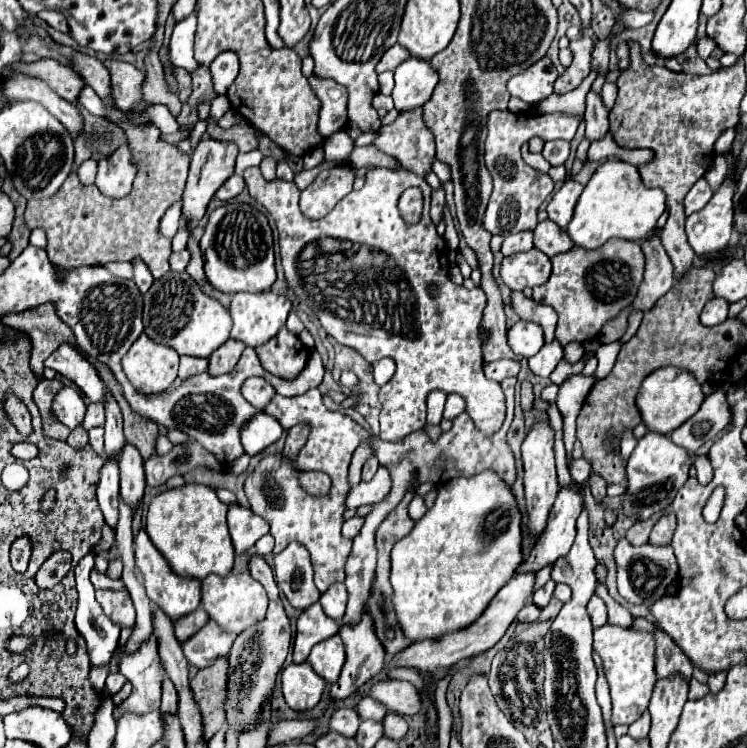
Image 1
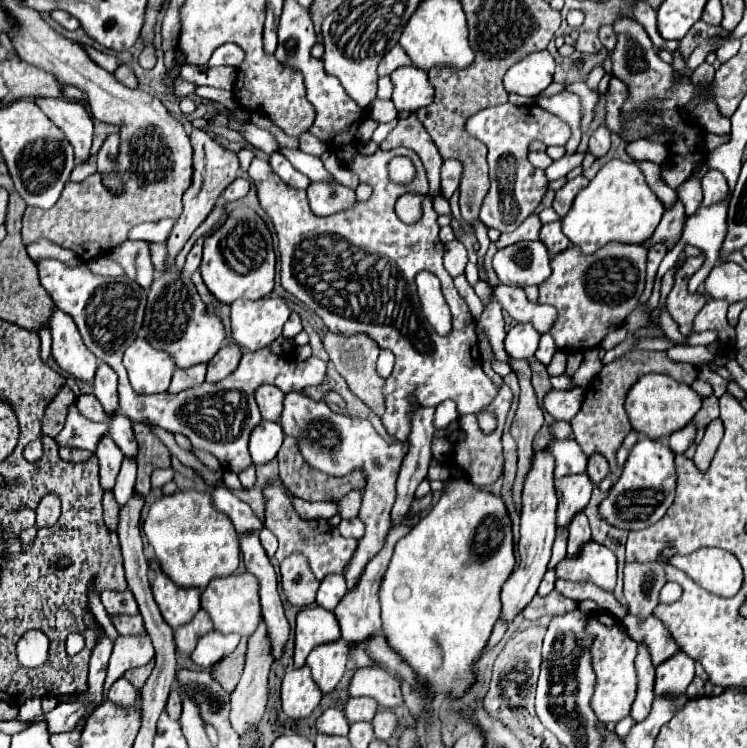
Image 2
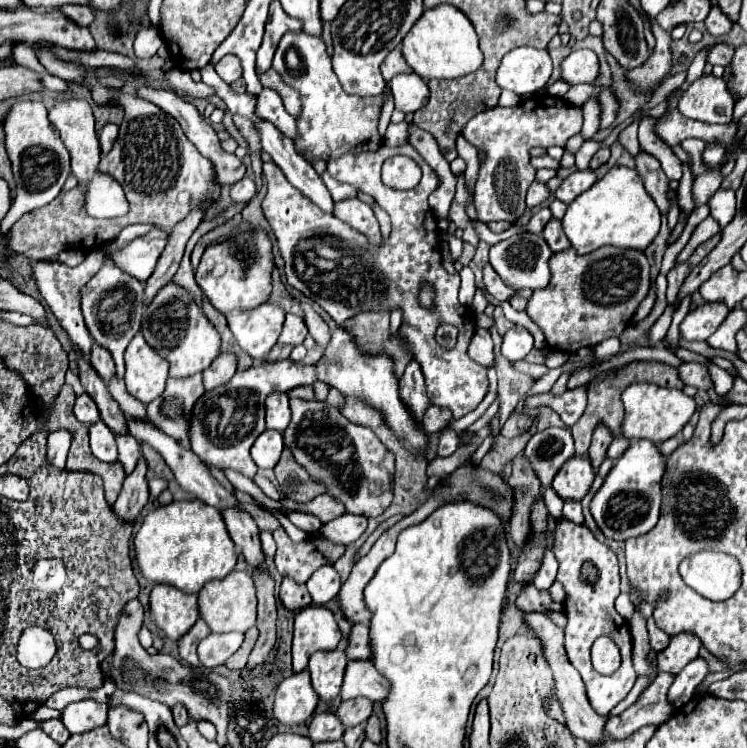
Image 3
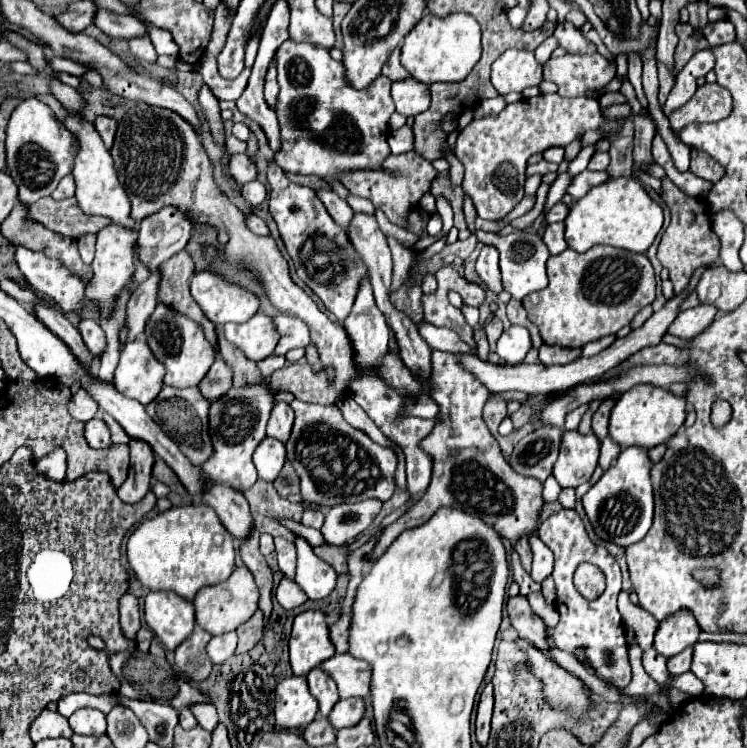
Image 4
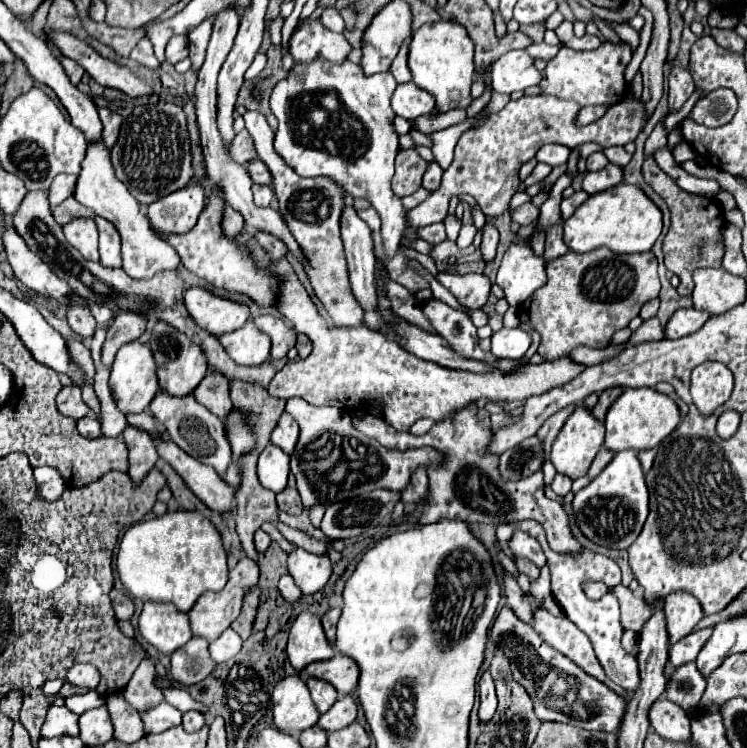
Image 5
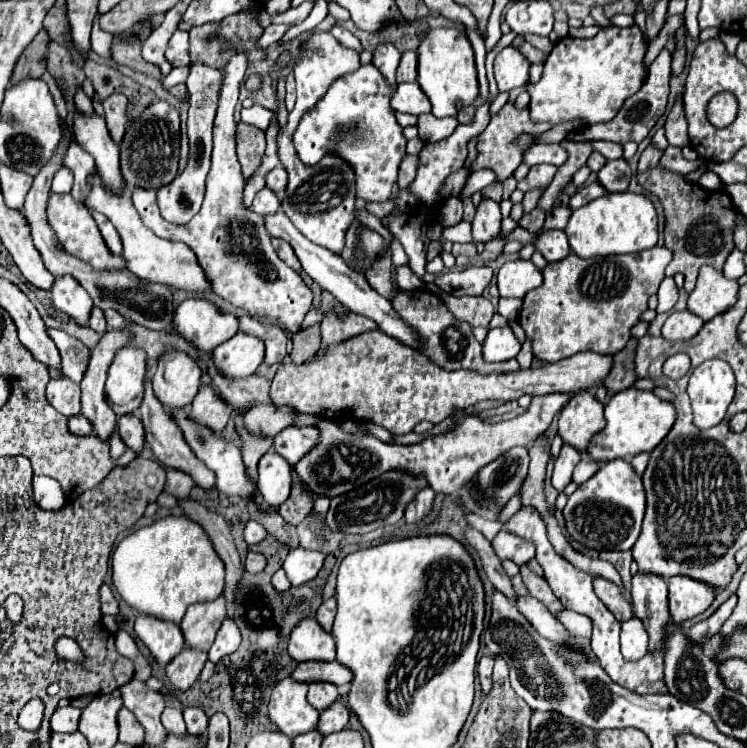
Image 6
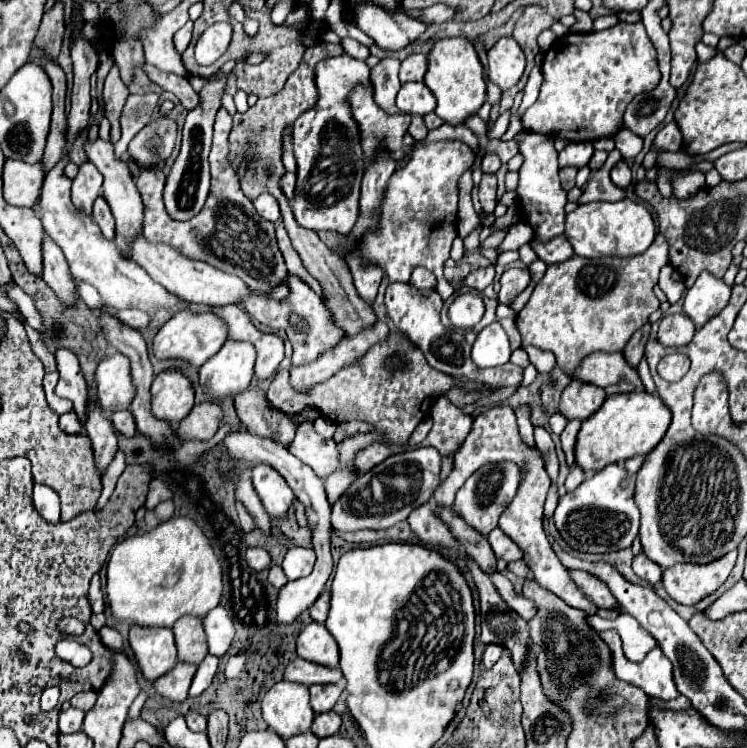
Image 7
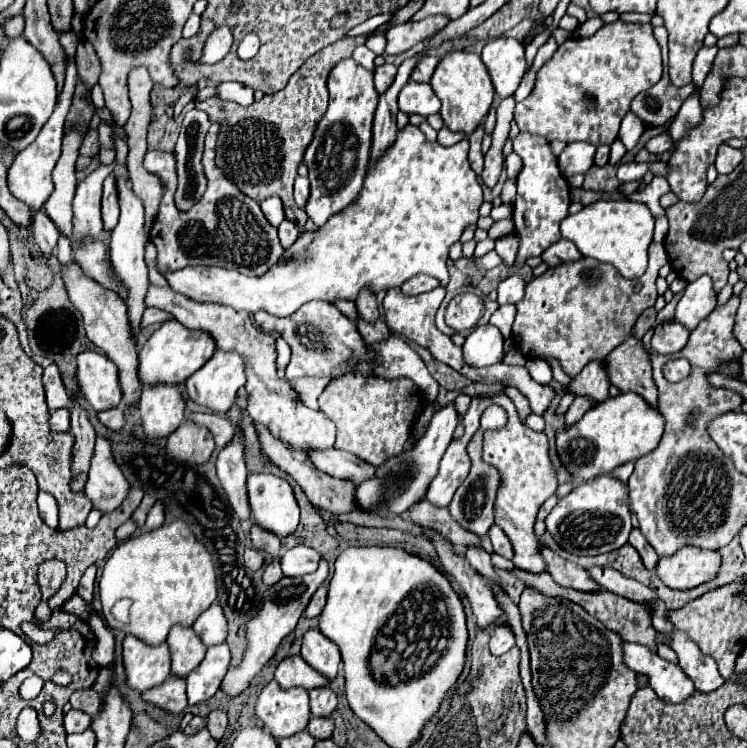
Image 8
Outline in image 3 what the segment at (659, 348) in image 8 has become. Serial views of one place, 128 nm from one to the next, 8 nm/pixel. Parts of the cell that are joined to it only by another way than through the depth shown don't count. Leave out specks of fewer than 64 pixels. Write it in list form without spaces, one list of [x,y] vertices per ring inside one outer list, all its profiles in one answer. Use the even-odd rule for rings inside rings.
[[[720,302],[702,304],[686,314],[686,318],[680,324],[680,334],[684,340],[708,340],[722,324],[726,314],[728,308]]]

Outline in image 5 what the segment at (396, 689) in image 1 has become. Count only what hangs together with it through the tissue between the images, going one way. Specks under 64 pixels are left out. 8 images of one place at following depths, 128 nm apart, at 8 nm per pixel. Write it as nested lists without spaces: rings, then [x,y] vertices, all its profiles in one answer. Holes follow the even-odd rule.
[[[336,654],[330,660],[320,660],[308,664],[302,672],[302,676],[312,676],[330,682],[338,692],[352,692],[358,684],[358,666],[352,658]]]

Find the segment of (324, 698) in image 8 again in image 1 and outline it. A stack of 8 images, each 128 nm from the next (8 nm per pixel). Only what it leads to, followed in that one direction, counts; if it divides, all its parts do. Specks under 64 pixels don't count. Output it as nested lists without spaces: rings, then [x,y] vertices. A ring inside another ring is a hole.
[[[338,634],[324,642],[318,642],[308,656],[308,662],[312,664],[314,672],[320,674],[328,684],[334,684],[338,680],[344,660],[346,660],[346,654]]]

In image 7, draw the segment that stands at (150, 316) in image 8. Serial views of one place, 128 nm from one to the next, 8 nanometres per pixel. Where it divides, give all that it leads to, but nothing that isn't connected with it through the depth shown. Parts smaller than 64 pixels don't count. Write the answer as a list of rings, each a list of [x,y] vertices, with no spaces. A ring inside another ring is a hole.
[[[130,308],[130,310],[112,310],[112,314],[116,314],[116,318],[120,318],[124,324],[128,324],[128,326],[132,326],[132,328],[136,328],[136,330],[148,326],[150,320],[152,320],[146,312],[132,310],[132,308]]]

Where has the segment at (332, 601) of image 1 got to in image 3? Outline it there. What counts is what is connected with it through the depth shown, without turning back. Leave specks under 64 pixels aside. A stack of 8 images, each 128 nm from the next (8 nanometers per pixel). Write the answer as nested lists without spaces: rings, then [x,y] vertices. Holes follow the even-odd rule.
[[[326,564],[326,566],[320,566],[308,578],[306,586],[308,586],[308,592],[310,592],[314,604],[326,604],[328,600],[336,598],[338,590],[340,590],[340,576],[334,570],[334,566]]]

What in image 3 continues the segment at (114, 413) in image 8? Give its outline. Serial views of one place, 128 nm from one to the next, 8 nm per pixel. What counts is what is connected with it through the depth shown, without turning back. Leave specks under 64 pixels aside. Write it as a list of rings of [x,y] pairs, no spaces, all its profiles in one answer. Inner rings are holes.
[[[138,460],[132,474],[126,476],[118,500],[114,502],[114,512],[122,520],[134,520],[148,502],[148,482],[146,482],[146,462]]]

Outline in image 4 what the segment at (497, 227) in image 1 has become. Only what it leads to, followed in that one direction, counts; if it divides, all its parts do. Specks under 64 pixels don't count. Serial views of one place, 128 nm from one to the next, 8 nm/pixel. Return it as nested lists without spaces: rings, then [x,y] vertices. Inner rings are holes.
[[[538,94],[534,98],[526,98],[526,100],[520,100],[516,104],[508,104],[496,116],[472,120],[458,134],[454,154],[464,164],[464,170],[466,170],[462,190],[472,198],[474,208],[476,208],[480,218],[500,220],[524,198],[524,180],[526,180],[524,172],[526,172],[526,162],[532,154],[542,152],[542,150],[552,148],[552,146],[564,148],[588,130],[602,130],[604,138],[608,138],[610,134],[616,134],[624,126],[624,122],[626,122],[626,118],[614,118],[614,120],[604,118],[604,114],[598,110],[598,100],[594,100],[594,98],[564,98],[560,94]]]

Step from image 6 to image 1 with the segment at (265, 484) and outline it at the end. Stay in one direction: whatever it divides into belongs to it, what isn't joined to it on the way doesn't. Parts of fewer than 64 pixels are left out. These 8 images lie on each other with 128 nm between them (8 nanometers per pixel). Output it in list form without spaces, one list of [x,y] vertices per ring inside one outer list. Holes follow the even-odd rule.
[[[258,412],[254,418],[248,420],[248,424],[242,428],[242,446],[246,454],[256,456],[268,446],[272,446],[280,436],[284,428],[276,418],[272,418],[266,412]]]

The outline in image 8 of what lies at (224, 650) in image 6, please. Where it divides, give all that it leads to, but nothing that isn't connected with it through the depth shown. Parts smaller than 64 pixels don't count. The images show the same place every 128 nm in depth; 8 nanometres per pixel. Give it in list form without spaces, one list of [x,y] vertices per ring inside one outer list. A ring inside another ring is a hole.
[[[214,602],[206,612],[200,614],[200,618],[194,622],[194,632],[206,646],[214,646],[226,640],[226,618],[218,602]]]

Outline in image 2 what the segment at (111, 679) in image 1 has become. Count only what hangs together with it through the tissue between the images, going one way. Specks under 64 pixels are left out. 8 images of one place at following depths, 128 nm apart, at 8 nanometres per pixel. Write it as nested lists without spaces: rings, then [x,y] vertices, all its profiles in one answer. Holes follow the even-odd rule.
[[[118,678],[108,690],[108,702],[118,704],[120,708],[130,710],[130,706],[136,706],[136,700],[138,700],[138,690],[126,678]]]

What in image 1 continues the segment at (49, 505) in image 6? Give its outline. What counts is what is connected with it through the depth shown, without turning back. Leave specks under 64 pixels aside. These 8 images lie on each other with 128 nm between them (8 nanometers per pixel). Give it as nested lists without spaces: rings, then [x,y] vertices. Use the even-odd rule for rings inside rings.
[[[66,386],[66,388],[54,398],[52,408],[54,408],[56,418],[58,418],[62,424],[66,424],[70,430],[74,430],[76,426],[80,426],[82,420],[84,420],[84,408],[86,408],[86,406],[84,406],[84,400],[82,400],[80,392],[74,390],[74,388],[70,388],[70,386]],[[92,428],[92,430],[88,430],[88,438],[90,438],[90,446],[94,448],[94,452],[102,454],[104,452],[104,430]]]

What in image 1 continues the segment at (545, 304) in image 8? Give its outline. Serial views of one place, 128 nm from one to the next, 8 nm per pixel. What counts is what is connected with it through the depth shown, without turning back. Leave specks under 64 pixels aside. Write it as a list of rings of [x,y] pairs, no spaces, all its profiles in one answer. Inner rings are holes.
[[[612,238],[602,248],[586,250],[574,246],[564,254],[552,258],[552,274],[548,282],[534,288],[534,300],[548,304],[558,314],[556,340],[566,346],[570,342],[586,342],[596,338],[602,326],[626,310],[636,298],[636,286],[644,278],[644,254],[638,242]]]

